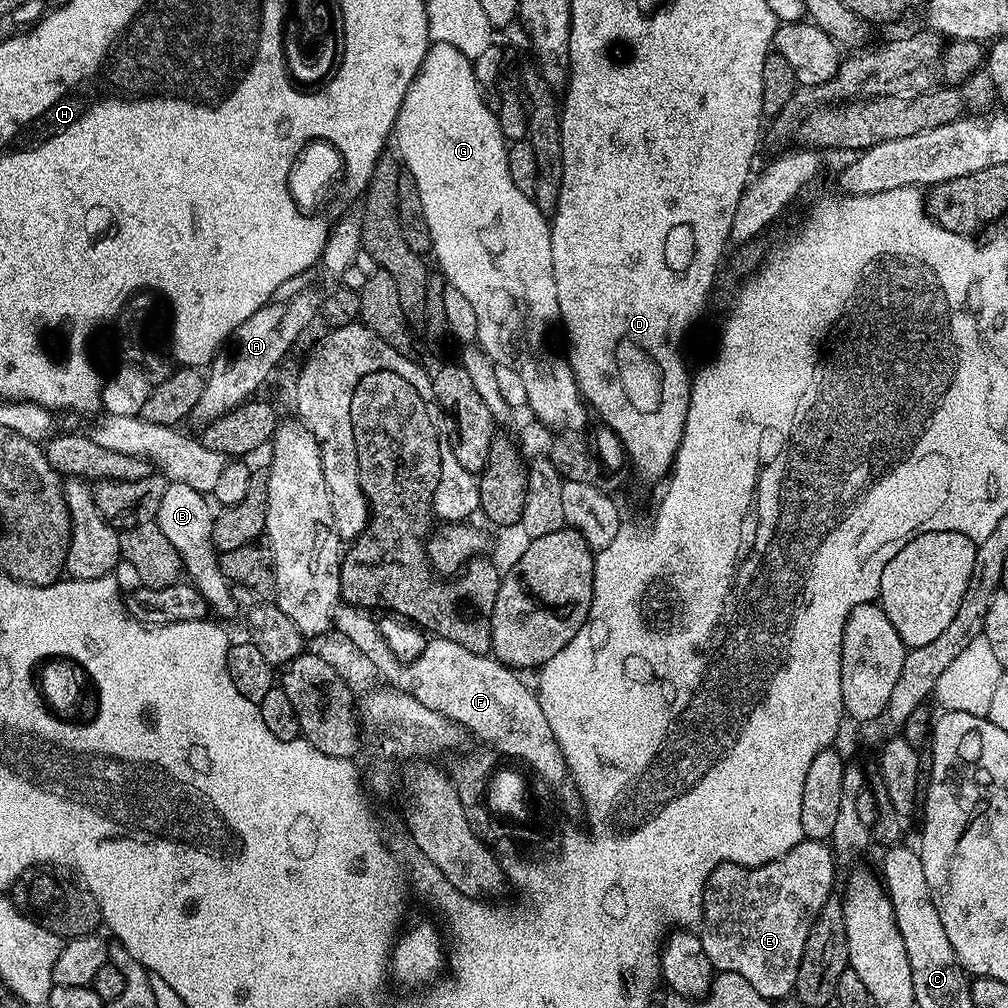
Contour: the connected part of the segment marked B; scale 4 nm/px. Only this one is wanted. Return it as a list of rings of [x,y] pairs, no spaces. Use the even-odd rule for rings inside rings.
[[[170,482],[162,496],[155,522],[170,544],[178,550],[185,575],[199,590],[201,599],[207,605],[209,603],[220,615],[230,616],[236,610],[236,600],[231,592],[231,583],[220,570],[219,553],[212,543],[215,517],[210,506],[212,507],[211,501],[205,493],[194,490],[185,483]]]

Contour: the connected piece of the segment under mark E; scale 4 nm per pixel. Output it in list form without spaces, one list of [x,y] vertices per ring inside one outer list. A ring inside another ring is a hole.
[[[807,838],[782,858],[757,868],[726,863],[714,869],[704,890],[702,924],[705,924],[705,928],[698,932],[702,950],[706,950],[706,958],[710,958],[713,969],[716,972],[742,974],[742,978],[746,978],[746,982],[750,982],[758,994],[773,1002],[779,1002],[783,996],[791,997],[810,926],[818,918],[822,906],[826,906],[833,895],[836,871],[838,865],[831,847],[825,841]]]

